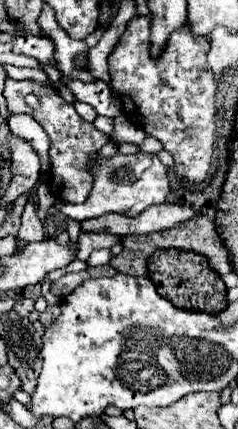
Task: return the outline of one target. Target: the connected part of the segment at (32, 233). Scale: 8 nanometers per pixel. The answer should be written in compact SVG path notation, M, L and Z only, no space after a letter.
M30 199L26 203L24 213L22 213L22 227L18 231L18 241L38 243L38 241L44 241L44 239L46 239L46 233L44 233L40 219L36 217L36 203Z

